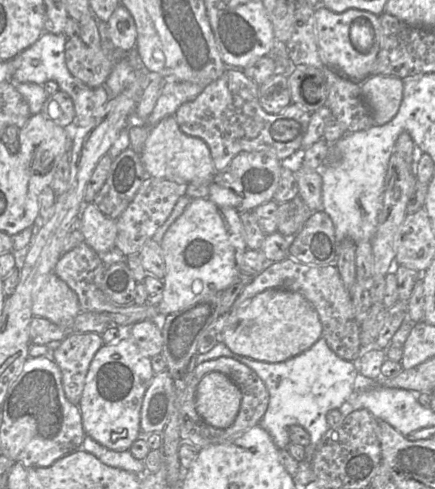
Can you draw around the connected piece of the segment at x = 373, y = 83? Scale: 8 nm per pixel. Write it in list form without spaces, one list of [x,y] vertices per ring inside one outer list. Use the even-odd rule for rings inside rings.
[[[370,75],[361,83],[360,89],[374,125],[384,125],[397,114],[403,99],[403,81],[400,78]]]

